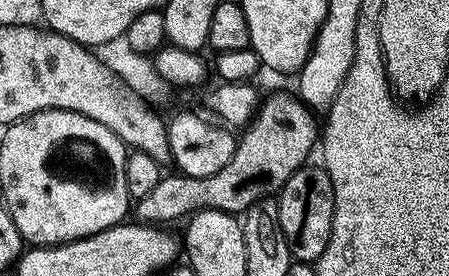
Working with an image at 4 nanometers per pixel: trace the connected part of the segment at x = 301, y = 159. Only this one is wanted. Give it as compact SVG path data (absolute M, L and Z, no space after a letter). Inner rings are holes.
M275 94L262 103L253 123L238 141L232 162L210 176L195 178L182 174L162 177L158 189L138 201L135 216L140 223L165 226L167 222L193 216L202 210L219 211L234 216L247 214L262 200L278 195L287 182L306 164L316 142L321 138L316 115L296 96Z

